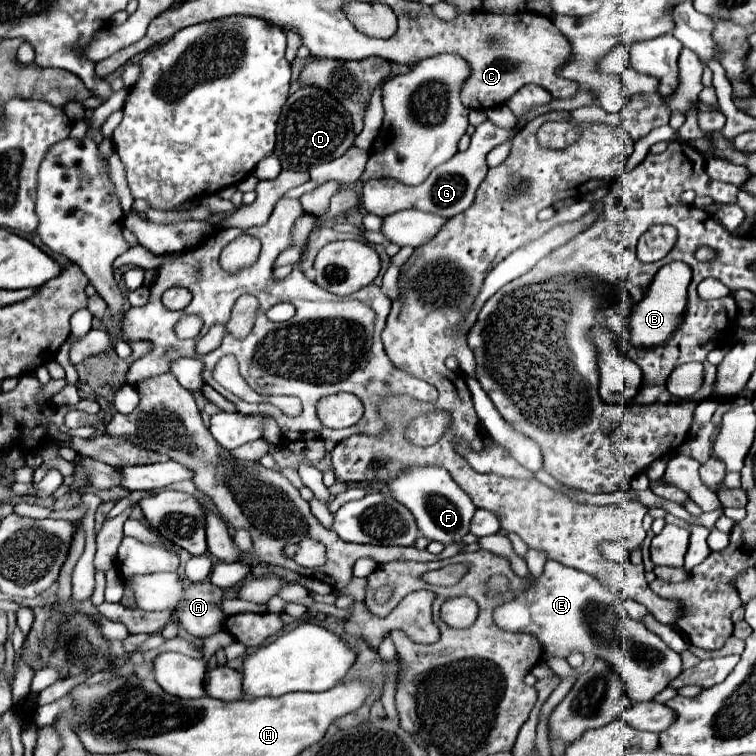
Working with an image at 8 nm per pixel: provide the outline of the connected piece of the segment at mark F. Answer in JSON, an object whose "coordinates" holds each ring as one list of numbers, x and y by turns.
{"coordinates":[[409,467,385,485,389,493,413,513,419,533,429,541,457,543,463,535,469,533,469,521,477,507,465,495,465,491,453,481,449,471,441,467]]}

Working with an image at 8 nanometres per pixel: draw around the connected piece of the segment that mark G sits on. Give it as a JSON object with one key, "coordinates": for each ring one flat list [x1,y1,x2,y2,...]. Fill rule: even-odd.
{"coordinates":[[483,121,475,133,471,135,471,145,467,151,459,151,457,155,453,155,447,163,439,165,421,185,403,185,397,183,397,179,369,179,363,183,363,191,361,191,361,205,365,207,367,213,379,215,379,217,387,217,391,213,403,211,403,209,419,209,425,213,433,213,439,217,455,217,459,213,463,213,465,209,469,209,473,205,475,199,475,191,481,185,481,181,487,175,487,153,501,145,503,141,507,141,511,135,515,135,519,131,519,125,515,125,513,129,501,129,495,127,491,121],[373,209,381,209,381,211,373,211]]}

